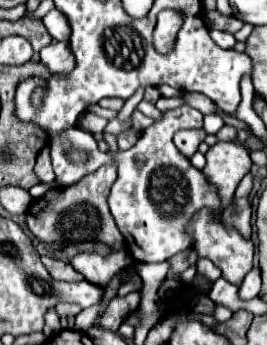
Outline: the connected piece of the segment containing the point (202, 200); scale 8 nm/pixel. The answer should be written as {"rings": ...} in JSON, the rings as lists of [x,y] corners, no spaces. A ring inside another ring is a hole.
{"rings":[[[179,106],[175,110],[165,112],[163,120],[157,120],[155,124],[145,128],[141,132],[139,142],[133,148],[129,148],[125,152],[115,152],[115,154],[111,154],[111,157],[107,152],[99,150],[95,138],[89,132],[83,132],[79,128],[69,128],[57,140],[53,140],[53,144],[51,144],[51,162],[53,162],[53,170],[55,170],[55,180],[61,186],[71,186],[71,184],[79,182],[84,176],[95,172],[105,163],[117,166],[119,176],[117,176],[117,180],[111,188],[111,194],[109,194],[109,208],[111,208],[111,214],[113,214],[113,218],[115,218],[115,222],[121,230],[121,234],[125,236],[127,250],[139,262],[165,262],[171,256],[175,256],[177,252],[183,252],[191,246],[191,238],[185,234],[185,226],[187,226],[189,218],[197,210],[201,210],[203,206],[207,206],[207,208],[217,208],[219,206],[219,198],[217,198],[213,186],[207,184],[201,170],[193,168],[191,162],[173,144],[173,134],[179,128],[199,128],[201,124],[203,124],[203,114],[199,110],[193,110],[189,106]],[[63,144],[65,146],[81,146],[83,150],[87,150],[91,154],[89,164],[87,166],[73,166],[71,162],[67,162],[63,158]]]}

